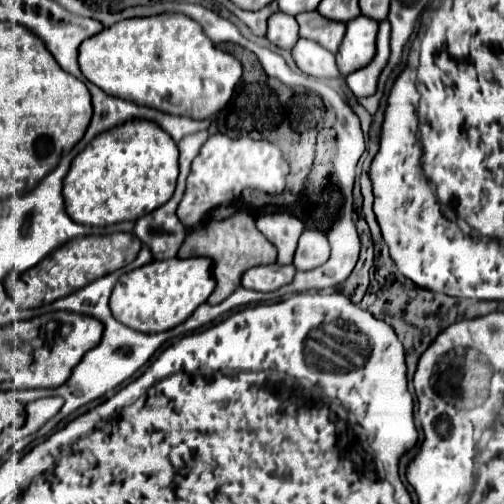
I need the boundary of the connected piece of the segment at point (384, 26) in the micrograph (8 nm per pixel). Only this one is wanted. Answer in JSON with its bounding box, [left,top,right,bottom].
[345,20,391,98]

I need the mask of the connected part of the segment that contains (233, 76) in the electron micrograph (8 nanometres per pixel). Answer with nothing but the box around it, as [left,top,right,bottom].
[79,14,241,118]

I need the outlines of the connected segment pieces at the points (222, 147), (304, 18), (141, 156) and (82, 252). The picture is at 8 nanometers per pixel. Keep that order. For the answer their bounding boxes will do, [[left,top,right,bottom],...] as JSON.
[[177,134,289,228],[295,12,345,52],[63,118,177,226],[5,232,141,308]]

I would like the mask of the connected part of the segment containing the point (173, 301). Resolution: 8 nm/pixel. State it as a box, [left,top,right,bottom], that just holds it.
[111,258,215,332]

